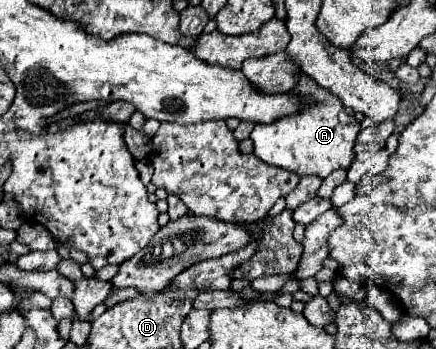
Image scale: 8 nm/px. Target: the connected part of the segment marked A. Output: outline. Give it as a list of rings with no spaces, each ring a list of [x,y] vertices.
[[[306,74],[300,76],[300,84],[294,92],[302,98],[302,110],[294,116],[276,120],[272,124],[258,124],[252,130],[254,154],[270,166],[292,170],[298,176],[326,178],[334,170],[348,170],[354,162],[354,142],[360,132],[360,124],[354,118],[354,110],[344,108],[340,98],[320,88]]]

